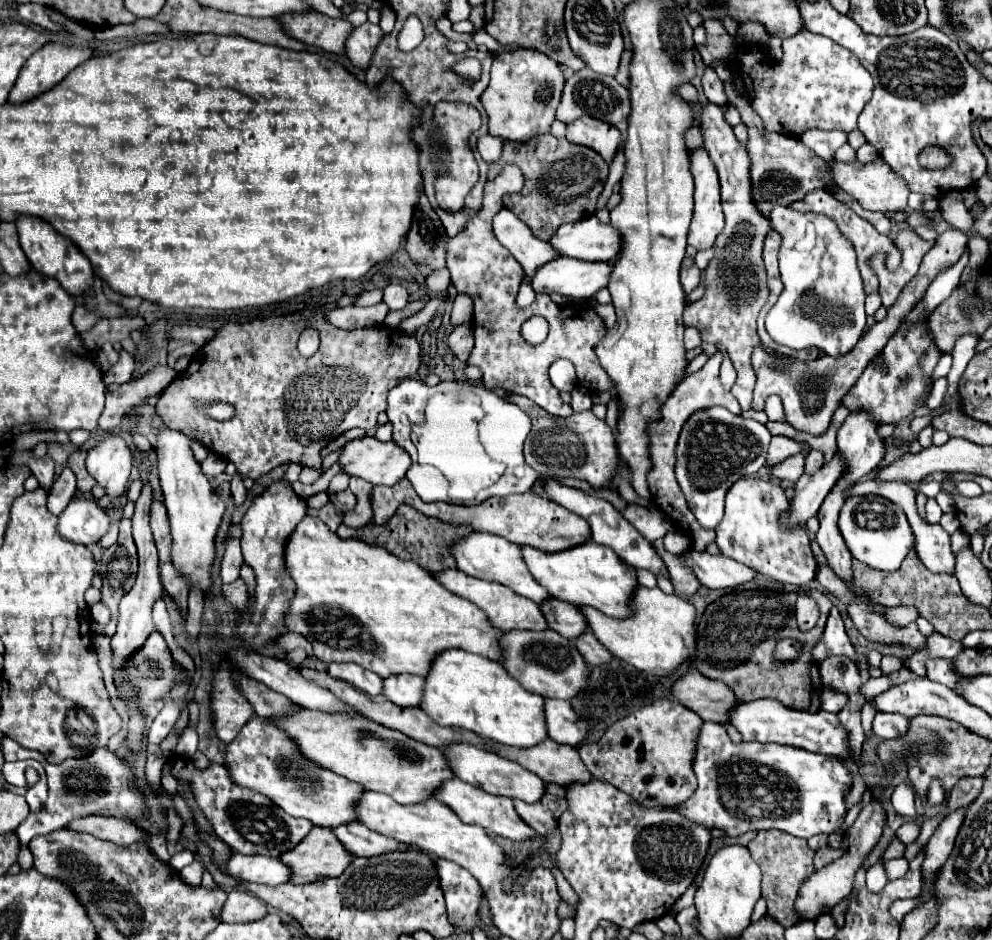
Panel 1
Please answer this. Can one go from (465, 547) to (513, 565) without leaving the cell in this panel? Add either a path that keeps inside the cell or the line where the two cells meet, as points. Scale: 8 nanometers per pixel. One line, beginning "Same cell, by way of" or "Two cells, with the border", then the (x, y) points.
Same cell, by way of (489, 553)

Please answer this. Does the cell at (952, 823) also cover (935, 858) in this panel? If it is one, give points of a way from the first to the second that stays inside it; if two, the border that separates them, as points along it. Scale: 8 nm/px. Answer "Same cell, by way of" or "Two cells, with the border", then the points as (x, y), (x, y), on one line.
Same cell, by way of (940, 841)

